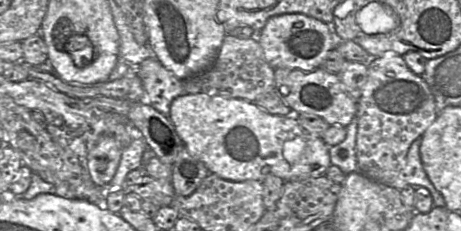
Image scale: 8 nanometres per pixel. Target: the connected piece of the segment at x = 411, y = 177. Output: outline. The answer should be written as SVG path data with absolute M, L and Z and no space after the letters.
M421 138L416 139L410 146L406 164L401 172L389 181L390 187L402 190L406 187L424 187L426 188L433 200L435 207L445 207L445 201L442 195L435 189L429 180L421 161L420 156Z

